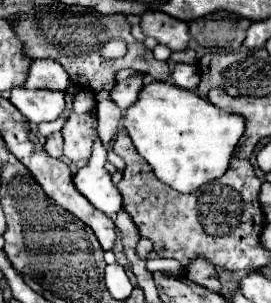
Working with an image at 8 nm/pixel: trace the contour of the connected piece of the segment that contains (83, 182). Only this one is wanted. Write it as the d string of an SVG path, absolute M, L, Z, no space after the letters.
M96 144L88 164L82 166L74 176L74 184L90 200L92 206L96 206L106 216L116 218L116 214L122 210L122 194L114 186L110 172L104 168L104 162L106 148L102 144Z

